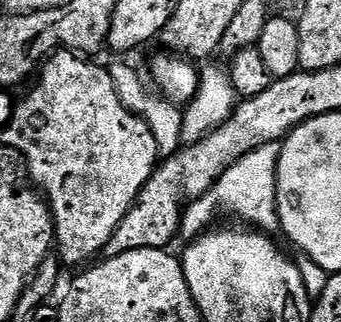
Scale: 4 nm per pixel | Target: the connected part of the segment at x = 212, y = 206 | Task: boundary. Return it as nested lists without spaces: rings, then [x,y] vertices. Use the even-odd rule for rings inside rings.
[[[264,145],[239,159],[222,175],[208,193],[204,193],[200,199],[190,201],[181,219],[181,233],[196,239],[201,236],[203,227],[214,224],[220,213],[234,213],[238,222],[252,227],[257,231],[264,231],[273,235],[281,228],[281,220],[277,214],[277,164],[281,154],[281,145]],[[205,225],[205,226],[201,226]]]

